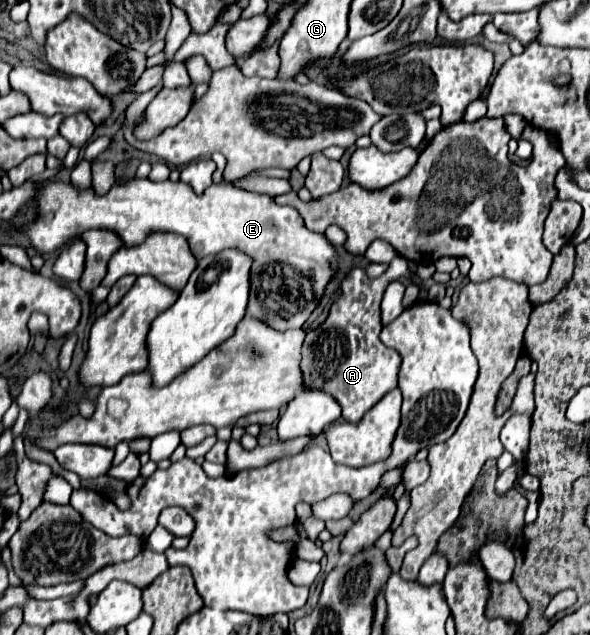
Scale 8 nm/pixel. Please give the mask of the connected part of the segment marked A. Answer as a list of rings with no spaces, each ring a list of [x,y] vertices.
[[[395,257],[383,277],[371,279],[363,269],[351,269],[341,283],[341,297],[333,303],[327,321],[315,331],[307,333],[303,345],[305,385],[329,391],[343,407],[347,421],[359,421],[377,401],[397,387],[397,373],[401,369],[401,355],[381,343],[381,297],[385,287],[399,279],[409,277],[405,257]]]

